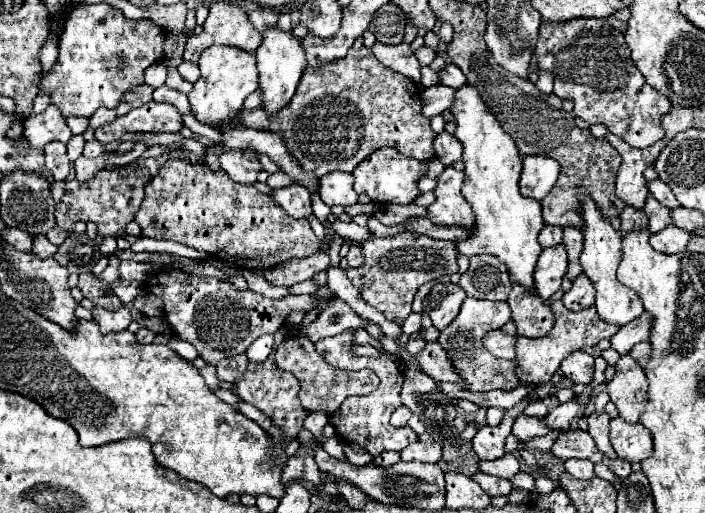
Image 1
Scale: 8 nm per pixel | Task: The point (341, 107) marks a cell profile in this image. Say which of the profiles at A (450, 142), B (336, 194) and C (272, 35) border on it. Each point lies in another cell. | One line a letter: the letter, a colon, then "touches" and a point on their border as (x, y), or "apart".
A: touches (432, 145)
B: touches (336, 170)
C: touches (290, 100)

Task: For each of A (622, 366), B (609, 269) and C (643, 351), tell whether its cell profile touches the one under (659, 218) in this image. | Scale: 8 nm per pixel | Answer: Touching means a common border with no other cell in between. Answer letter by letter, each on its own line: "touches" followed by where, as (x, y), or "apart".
A: apart
B: apart
C: apart

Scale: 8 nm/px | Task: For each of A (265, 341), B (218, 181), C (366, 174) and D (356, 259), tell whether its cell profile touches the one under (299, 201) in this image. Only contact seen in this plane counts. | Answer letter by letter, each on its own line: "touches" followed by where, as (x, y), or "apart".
A: apart
B: touches (284, 210)
C: apart
D: apart

